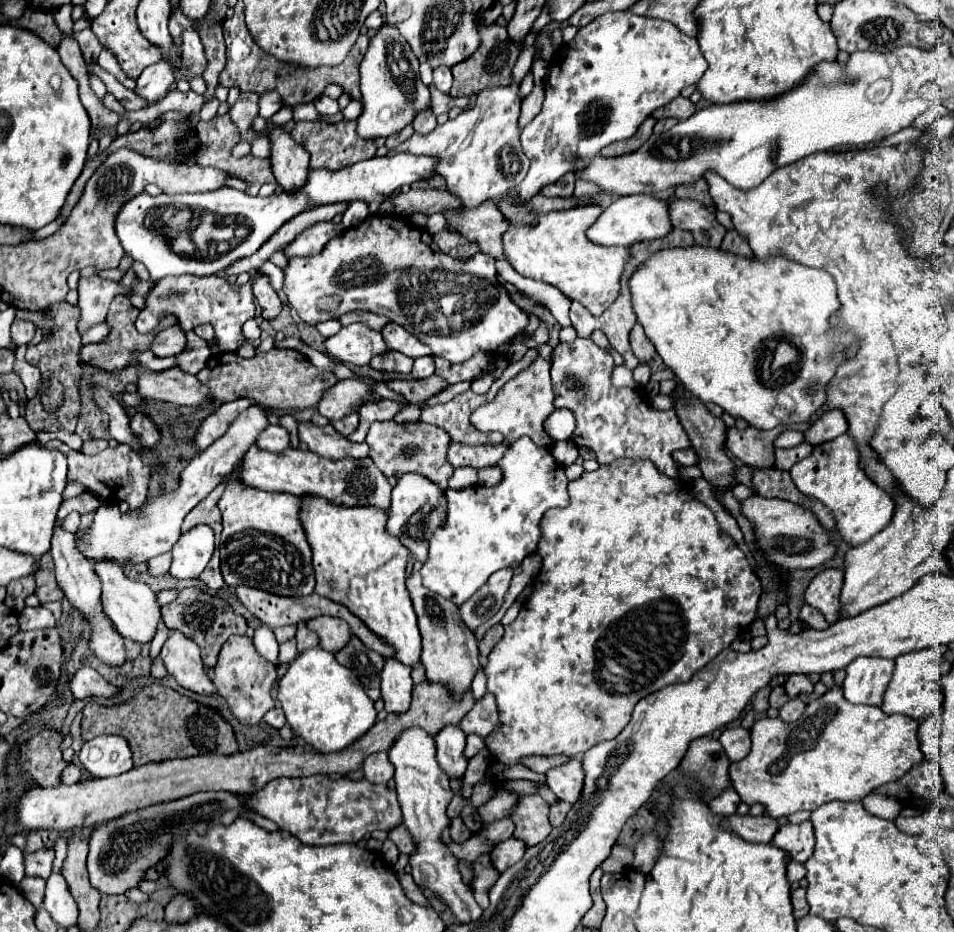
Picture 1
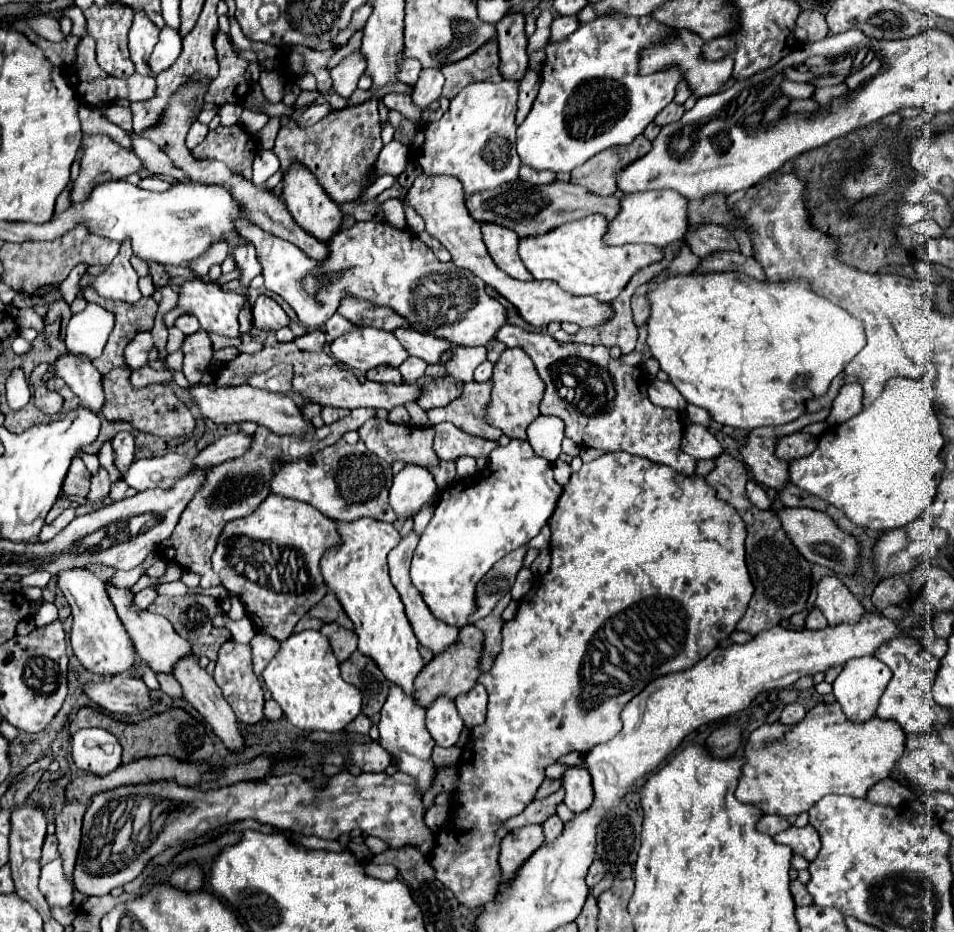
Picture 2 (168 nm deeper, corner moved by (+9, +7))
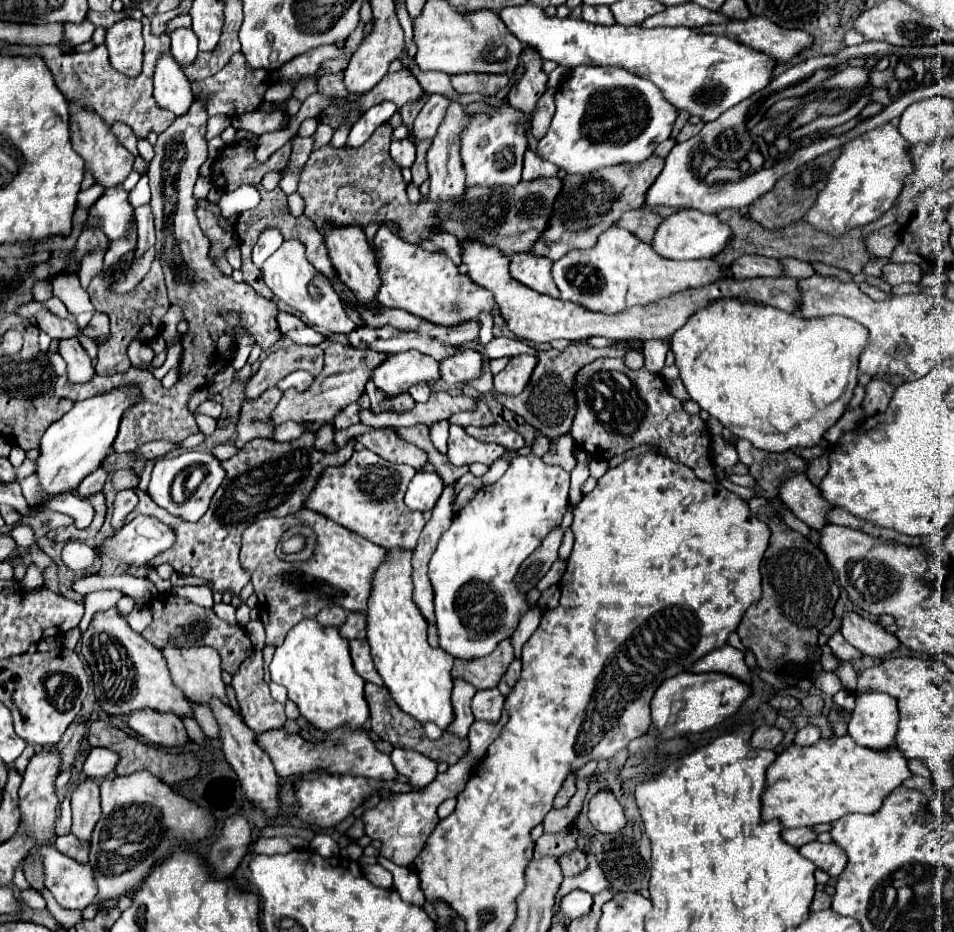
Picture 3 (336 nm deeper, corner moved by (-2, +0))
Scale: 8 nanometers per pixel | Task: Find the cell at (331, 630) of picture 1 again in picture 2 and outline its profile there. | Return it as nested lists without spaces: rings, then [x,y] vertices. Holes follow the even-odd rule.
[[[325,624],[321,632],[331,640],[333,652],[339,662],[349,660],[351,654],[357,650],[357,634],[353,630],[341,628],[339,624]]]

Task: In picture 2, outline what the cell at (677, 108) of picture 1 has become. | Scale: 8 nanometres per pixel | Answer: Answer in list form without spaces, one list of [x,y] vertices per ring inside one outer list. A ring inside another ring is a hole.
[[[671,102],[671,104],[669,104],[669,106],[665,106],[665,108],[661,110],[661,114],[655,118],[655,124],[657,124],[657,126],[667,126],[667,124],[673,124],[673,122],[681,120],[683,112],[685,112],[685,108],[683,108],[683,106],[679,106],[679,104]]]

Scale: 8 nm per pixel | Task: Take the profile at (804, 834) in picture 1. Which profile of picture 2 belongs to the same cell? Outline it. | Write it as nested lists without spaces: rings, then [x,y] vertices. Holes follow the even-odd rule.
[[[807,824],[805,828],[787,828],[785,832],[779,832],[775,838],[775,842],[789,846],[795,854],[803,856],[807,862],[813,862],[821,850],[821,840],[819,834],[815,832],[815,828],[811,824]]]

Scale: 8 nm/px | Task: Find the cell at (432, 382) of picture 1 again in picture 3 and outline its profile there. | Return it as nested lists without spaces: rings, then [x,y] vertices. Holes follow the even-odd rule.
[[[476,399],[476,407],[472,411],[462,411],[462,413],[456,413],[452,415],[452,419],[448,419],[448,423],[456,423],[456,425],[476,425],[476,427],[484,427],[484,425],[490,425],[494,423],[492,419],[492,413],[488,409],[486,403],[482,403],[480,399]]]

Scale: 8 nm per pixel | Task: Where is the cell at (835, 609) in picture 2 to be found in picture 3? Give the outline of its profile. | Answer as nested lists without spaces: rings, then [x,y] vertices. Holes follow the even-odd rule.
[[[846,611],[842,617],[840,633],[844,639],[854,645],[858,651],[870,657],[884,657],[892,653],[900,643],[894,635],[882,629],[878,623],[864,619],[856,611]]]

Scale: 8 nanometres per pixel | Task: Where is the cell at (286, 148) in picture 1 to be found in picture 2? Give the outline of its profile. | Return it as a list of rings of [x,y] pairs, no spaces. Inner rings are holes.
[[[293,164],[293,168],[289,168],[289,172],[285,172],[283,176],[283,198],[287,204],[287,210],[291,212],[291,216],[295,218],[295,222],[313,238],[317,238],[321,244],[329,244],[329,240],[339,232],[341,228],[341,220],[343,220],[343,212],[337,204],[333,204],[329,200],[329,196],[325,196],[325,192],[321,192],[321,184],[317,184],[317,180],[313,180],[311,172],[305,172],[305,168],[297,168],[297,164]]]

